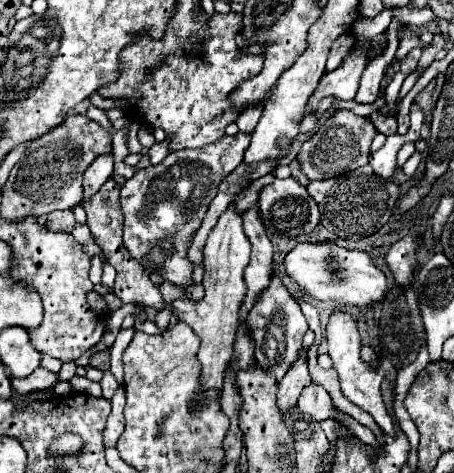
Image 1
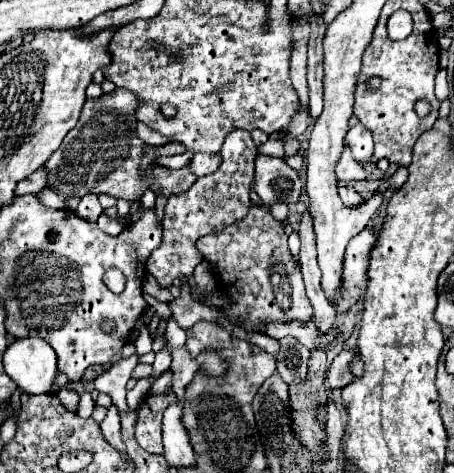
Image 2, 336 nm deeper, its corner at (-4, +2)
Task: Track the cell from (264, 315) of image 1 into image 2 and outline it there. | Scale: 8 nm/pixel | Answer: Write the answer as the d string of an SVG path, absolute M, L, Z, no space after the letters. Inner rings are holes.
M254 204L244 220L230 224L220 234L202 236L196 242L198 252L212 266L218 284L232 300L230 306L222 308L222 314L232 324L244 330L264 332L272 322L298 320L306 324L312 318L312 308L304 292L300 268L290 256L286 238L288 236L282 222L276 222L270 210Z

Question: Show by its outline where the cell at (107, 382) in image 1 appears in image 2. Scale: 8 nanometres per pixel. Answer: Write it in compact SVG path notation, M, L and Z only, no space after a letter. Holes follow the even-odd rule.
M114 404L108 408L106 418L100 422L100 428L102 428L104 438L106 438L114 448L118 448L122 454L126 454L126 452L124 452L124 444L122 444L122 440L120 440L120 412L118 412L118 408L116 408Z

